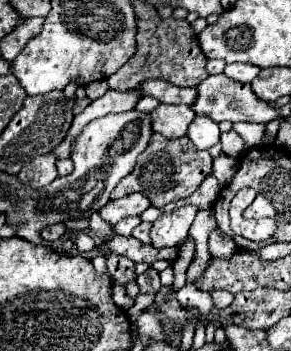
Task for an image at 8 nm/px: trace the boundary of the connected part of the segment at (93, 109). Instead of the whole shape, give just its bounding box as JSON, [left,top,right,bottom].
[52,90,140,160]

